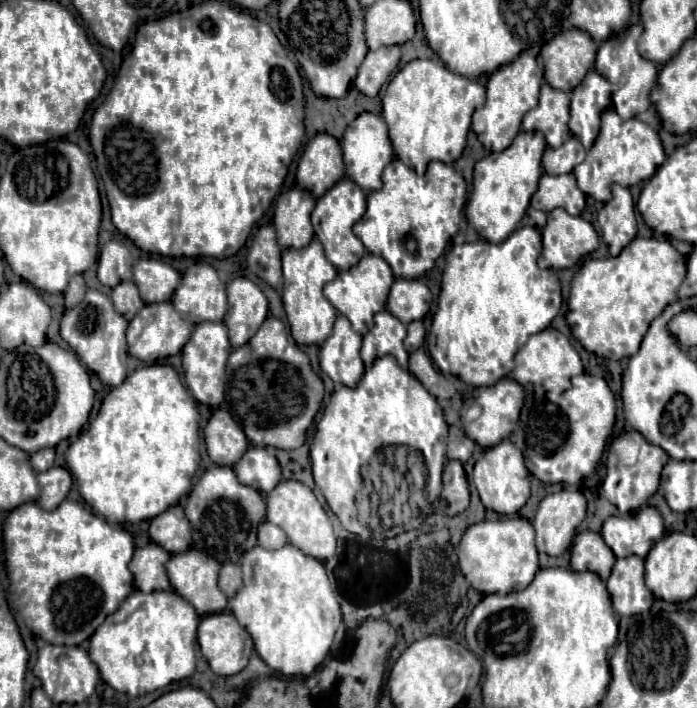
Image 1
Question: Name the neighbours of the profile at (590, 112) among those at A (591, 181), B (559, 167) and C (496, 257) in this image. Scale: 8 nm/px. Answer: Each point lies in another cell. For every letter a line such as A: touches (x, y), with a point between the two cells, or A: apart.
A: touches (599, 128)
B: touches (579, 141)
C: apart

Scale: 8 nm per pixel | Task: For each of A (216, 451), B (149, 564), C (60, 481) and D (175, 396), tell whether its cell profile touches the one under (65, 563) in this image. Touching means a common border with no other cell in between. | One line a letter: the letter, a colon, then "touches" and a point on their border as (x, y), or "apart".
A: apart
B: touches (129, 569)
C: touches (52, 509)
D: touches (95, 512)

